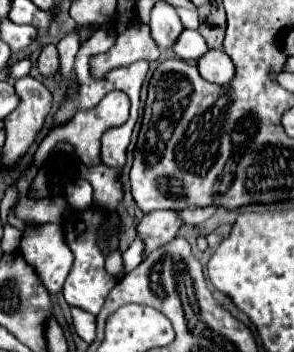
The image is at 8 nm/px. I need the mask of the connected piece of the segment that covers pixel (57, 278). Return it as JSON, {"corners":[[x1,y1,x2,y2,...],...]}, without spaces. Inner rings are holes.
{"corners":[[60,225,28,227,22,233,20,253,28,265,36,271,42,285,50,295,62,291,64,281,71,270,74,256,70,253]]}

